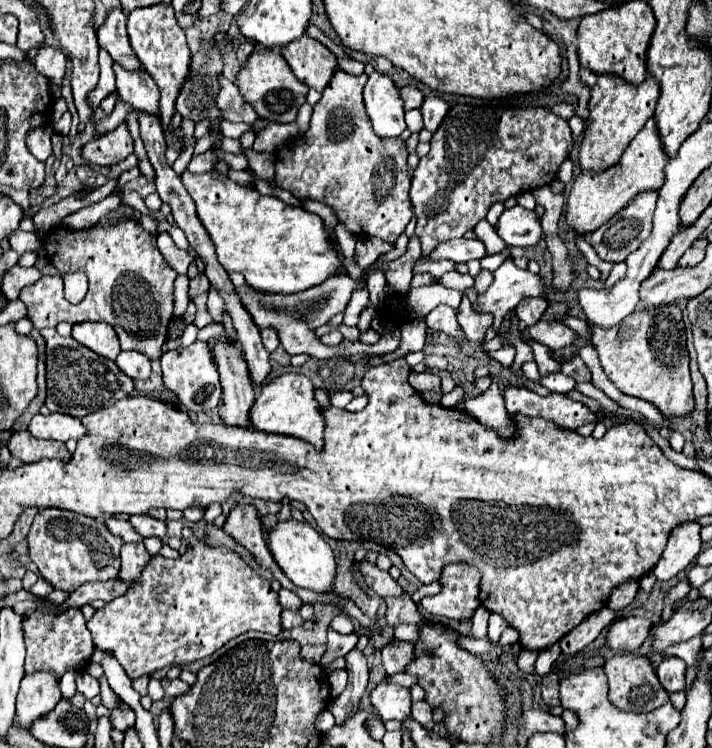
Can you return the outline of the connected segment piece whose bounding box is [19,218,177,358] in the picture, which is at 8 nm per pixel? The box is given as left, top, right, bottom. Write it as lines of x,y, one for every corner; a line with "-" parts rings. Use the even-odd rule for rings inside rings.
119,220
119,224
95,224
89,230
67,230
55,228
45,238
45,248
51,262
57,266
59,274
53,278
39,278
35,284
21,290
21,300
27,306
27,318
33,322
37,330
47,326
57,326
57,322
65,320
71,324
101,320
115,328
123,350
137,350
147,354
149,358
159,358
163,342
167,340
169,320
173,316
173,280
177,272
165,262
159,248
155,246
155,236
147,234
137,220
-
65,272
85,272
89,278
89,292
79,304
69,304
63,296
63,274

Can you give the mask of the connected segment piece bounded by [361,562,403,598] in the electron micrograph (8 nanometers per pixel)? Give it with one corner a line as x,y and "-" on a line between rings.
361,562
361,574
365,576
367,584
369,584
381,598
401,596
401,594
403,594
403,588
397,584
397,580
393,580
393,578
389,576
389,572
379,570
375,564

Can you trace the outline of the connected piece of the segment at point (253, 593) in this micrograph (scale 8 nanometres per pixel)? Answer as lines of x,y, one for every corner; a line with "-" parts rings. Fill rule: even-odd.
197,544
177,560
153,556
141,576
133,580
133,586
125,596
107,602
95,612
89,628
95,646
101,650
111,650
125,668
127,676
137,678
165,666
187,664
211,656
231,638
247,630
259,630
275,636
281,632
281,610
283,608
277,600
277,594
271,590
271,582
257,576
239,558
239,554
229,548
211,548
207,544

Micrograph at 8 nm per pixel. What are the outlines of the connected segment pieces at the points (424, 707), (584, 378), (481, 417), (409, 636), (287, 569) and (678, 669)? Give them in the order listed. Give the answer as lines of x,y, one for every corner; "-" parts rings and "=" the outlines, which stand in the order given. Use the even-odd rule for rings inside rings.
425,700
413,704
411,716
413,716
421,726
425,726
427,730
433,730
433,726
435,726
435,720
433,720
433,708
431,708
=
575,356
575,360
567,360
567,364
561,364
561,372
575,378
577,382
591,382
589,368
581,360
581,356
=
493,376
493,384
485,394
465,398
464,404
467,412
477,418
481,424
493,428
497,434
501,436
511,436
511,420
509,420
509,412
503,406
503,396
499,394
498,379
=
403,624
401,628
397,626
397,628
395,628
395,636
397,636
399,640
409,640
409,642
415,644
415,640
417,640
417,628
415,628
413,624
=
293,518
281,520
269,532
269,550
287,578
301,588
313,592
333,592
337,578
337,564
331,546
321,538
321,534
309,522
295,522
=
669,656
657,668
657,678
667,692
685,690
685,662
681,658

